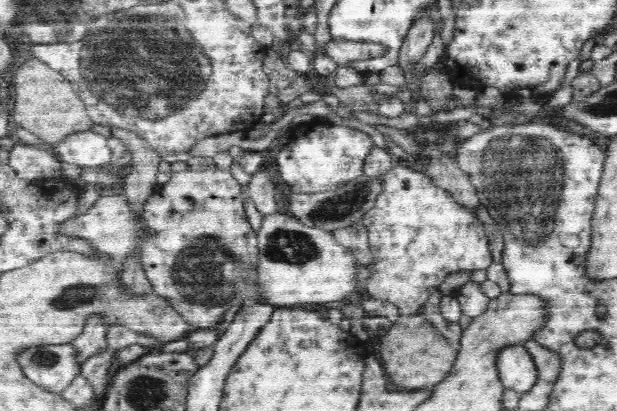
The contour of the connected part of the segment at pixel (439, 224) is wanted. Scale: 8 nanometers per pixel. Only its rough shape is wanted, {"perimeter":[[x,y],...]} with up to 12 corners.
{"perimeter":[[397,162],[368,231],[370,297],[417,314],[486,269],[476,215]]}

